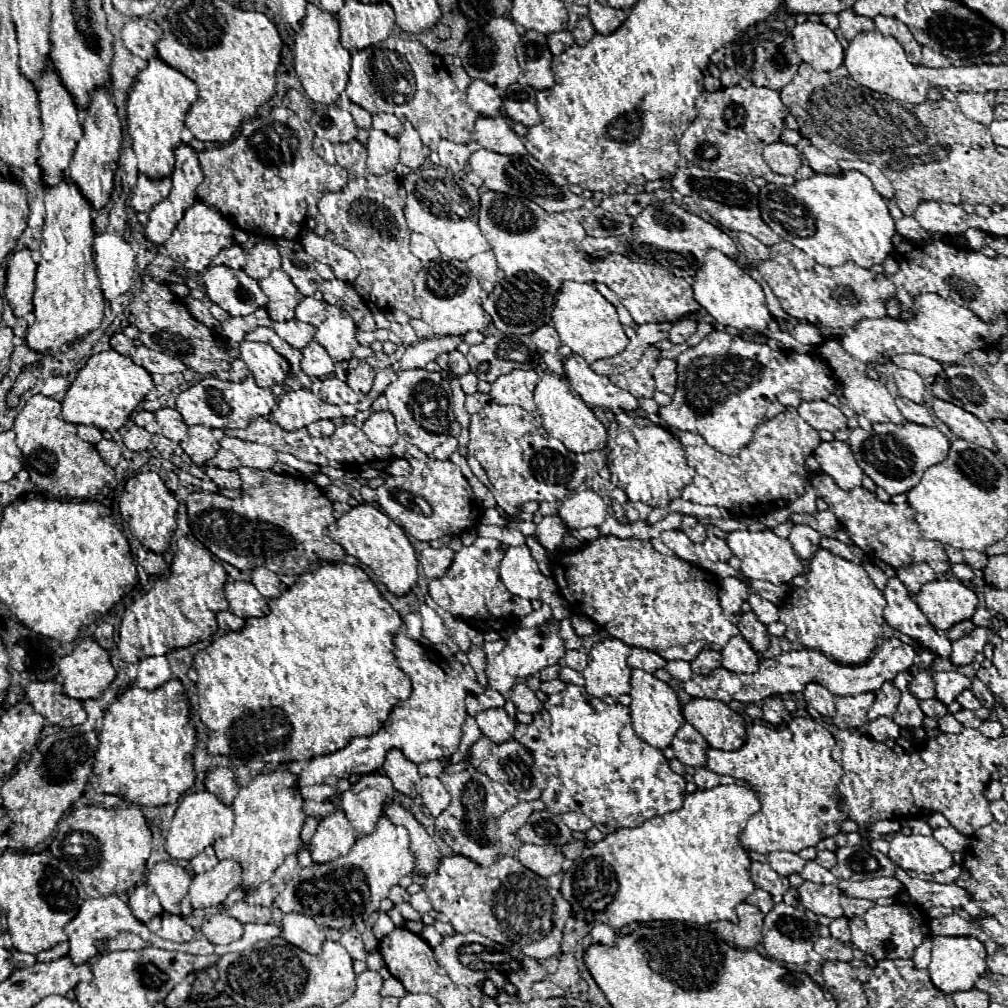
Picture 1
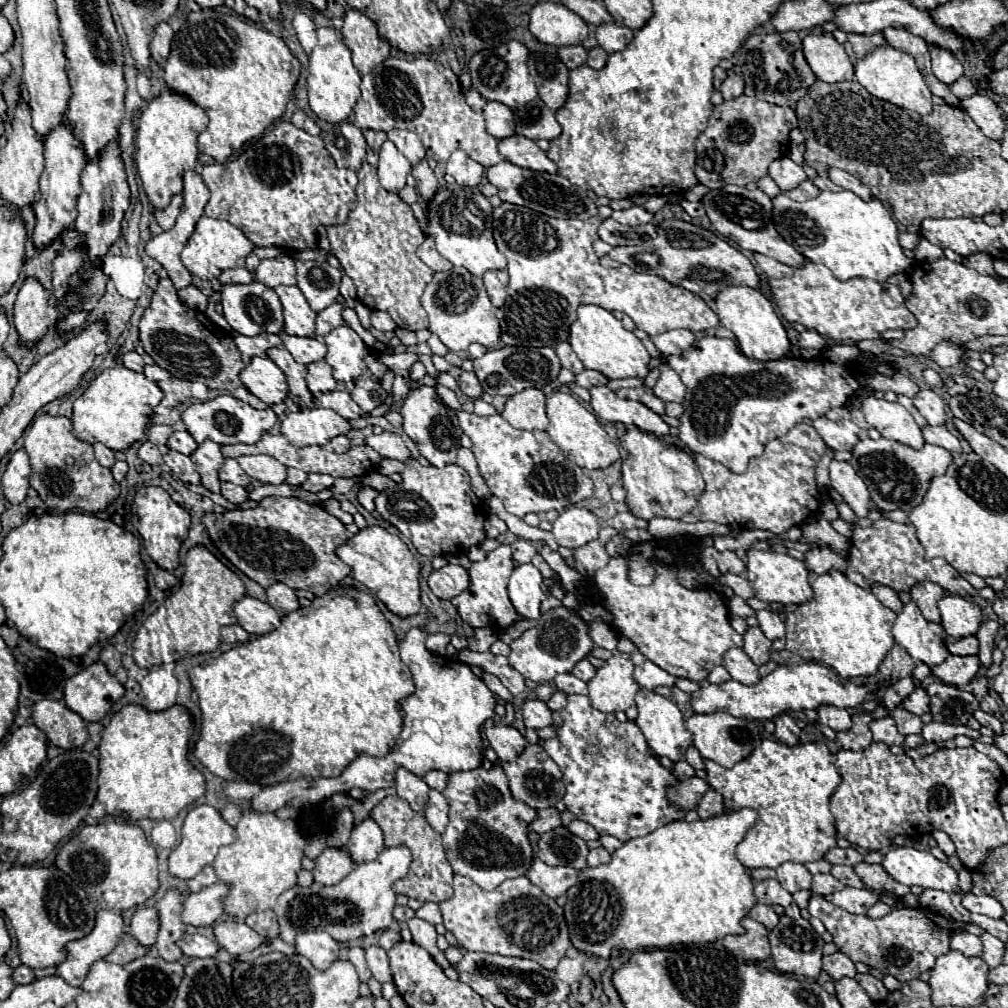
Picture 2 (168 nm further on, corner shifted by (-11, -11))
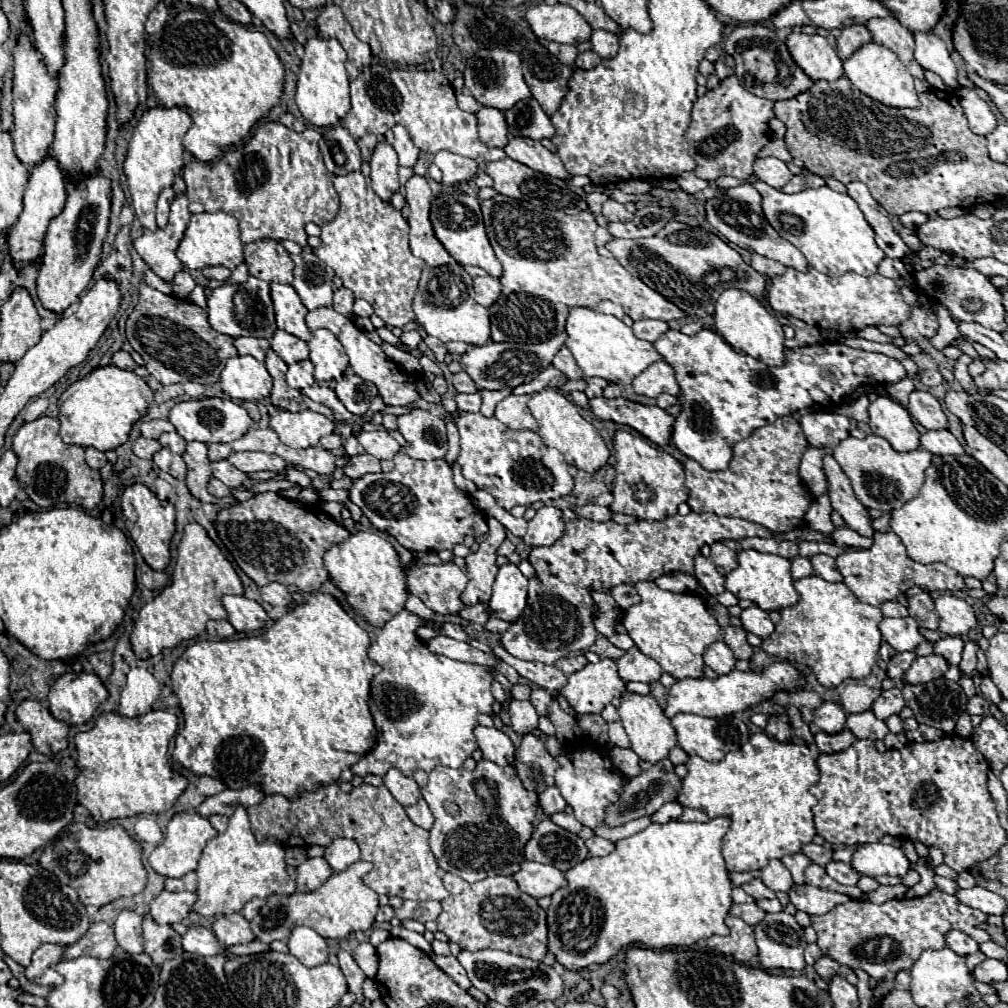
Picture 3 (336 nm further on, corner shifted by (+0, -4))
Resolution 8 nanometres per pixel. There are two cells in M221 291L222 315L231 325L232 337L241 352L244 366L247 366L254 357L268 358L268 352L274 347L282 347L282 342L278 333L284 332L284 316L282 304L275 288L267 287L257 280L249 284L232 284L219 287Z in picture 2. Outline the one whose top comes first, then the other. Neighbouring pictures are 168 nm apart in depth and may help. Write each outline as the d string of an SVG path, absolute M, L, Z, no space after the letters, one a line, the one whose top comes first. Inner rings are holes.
M257 280L249 284L232 284L219 287L221 291L222 315L231 325L232 333L253 337L260 333L278 334L284 332L282 304L275 288L267 287Z
M234 332L232 337L241 352L244 366L247 366L254 357L268 358L268 352L272 348L282 347L279 334L260 333L249 337Z

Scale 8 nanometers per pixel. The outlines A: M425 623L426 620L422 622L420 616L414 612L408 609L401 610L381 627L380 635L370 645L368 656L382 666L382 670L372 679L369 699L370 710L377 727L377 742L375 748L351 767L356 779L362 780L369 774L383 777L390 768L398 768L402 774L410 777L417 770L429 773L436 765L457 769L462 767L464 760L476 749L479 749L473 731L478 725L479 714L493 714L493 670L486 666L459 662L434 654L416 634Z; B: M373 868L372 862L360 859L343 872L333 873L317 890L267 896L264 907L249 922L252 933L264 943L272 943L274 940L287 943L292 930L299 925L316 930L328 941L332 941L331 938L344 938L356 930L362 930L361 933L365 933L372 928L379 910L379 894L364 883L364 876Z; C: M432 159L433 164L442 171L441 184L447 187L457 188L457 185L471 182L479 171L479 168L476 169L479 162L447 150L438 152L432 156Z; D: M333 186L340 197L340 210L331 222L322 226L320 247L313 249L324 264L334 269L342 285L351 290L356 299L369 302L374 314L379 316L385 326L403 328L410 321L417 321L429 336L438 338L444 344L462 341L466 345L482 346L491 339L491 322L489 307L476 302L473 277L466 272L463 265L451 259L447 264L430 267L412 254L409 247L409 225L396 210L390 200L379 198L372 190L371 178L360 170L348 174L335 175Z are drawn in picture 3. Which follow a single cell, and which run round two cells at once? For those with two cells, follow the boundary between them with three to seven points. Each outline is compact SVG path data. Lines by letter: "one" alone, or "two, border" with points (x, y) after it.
A: one
B: one
C: one
D: two, border (425, 265), (421, 269), (412, 298), (412, 310), (415, 320)

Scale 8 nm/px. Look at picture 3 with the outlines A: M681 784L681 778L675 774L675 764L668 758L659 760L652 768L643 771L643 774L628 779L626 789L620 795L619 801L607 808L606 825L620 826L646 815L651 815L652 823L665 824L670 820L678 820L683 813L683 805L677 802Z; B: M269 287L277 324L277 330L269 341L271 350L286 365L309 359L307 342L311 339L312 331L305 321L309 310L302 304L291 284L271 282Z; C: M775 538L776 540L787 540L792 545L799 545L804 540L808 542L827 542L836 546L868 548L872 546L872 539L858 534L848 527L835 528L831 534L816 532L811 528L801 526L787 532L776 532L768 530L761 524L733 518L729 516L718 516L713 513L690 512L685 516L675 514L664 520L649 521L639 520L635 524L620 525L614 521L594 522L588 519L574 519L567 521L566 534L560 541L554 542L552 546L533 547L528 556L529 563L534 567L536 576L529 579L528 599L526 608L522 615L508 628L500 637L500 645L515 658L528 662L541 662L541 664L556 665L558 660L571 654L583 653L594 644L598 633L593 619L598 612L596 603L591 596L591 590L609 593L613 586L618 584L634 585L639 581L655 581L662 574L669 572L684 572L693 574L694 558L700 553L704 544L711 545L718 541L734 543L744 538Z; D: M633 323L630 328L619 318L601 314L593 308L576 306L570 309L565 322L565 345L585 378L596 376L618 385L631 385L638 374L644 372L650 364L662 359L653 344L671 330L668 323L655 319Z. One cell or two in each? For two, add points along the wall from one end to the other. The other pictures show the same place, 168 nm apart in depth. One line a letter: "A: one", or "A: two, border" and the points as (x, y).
A: two, border (676, 801), (666, 801), (651, 815)
B: two, border (277, 329), (284, 329), (301, 338), (306, 343)
C: one
D: two, border (631, 328), (637, 337), (649, 341), (652, 345)

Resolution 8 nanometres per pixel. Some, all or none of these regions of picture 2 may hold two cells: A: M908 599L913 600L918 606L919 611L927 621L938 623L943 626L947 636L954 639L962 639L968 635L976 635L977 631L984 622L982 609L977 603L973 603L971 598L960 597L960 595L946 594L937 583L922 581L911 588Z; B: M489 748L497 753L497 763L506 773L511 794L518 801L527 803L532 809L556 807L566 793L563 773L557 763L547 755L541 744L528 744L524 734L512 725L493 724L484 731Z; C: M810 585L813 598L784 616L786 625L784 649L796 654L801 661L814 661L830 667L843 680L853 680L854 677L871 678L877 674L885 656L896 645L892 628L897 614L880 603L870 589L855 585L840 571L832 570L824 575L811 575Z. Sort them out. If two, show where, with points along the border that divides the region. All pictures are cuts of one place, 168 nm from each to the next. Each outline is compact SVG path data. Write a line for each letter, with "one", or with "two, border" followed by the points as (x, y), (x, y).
A: two, border (946, 594), (936, 603), (941, 620), (940, 623)
B: two, border (527, 743), (513, 761), (497, 762)
C: one

